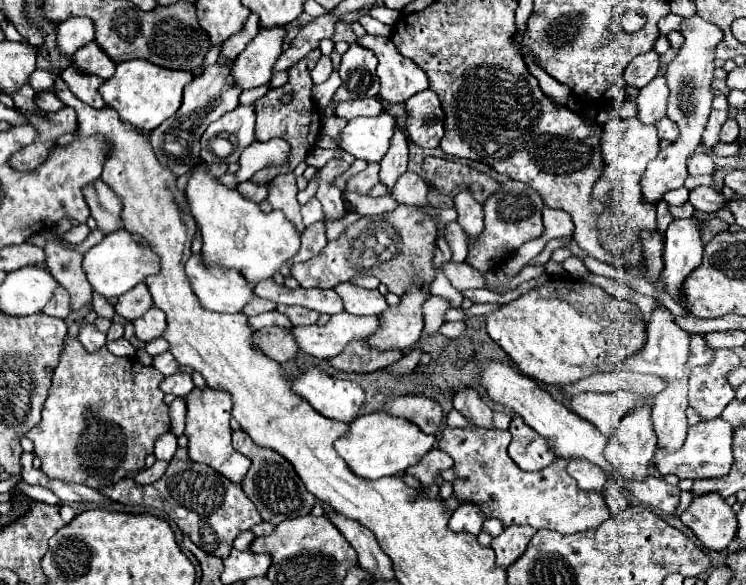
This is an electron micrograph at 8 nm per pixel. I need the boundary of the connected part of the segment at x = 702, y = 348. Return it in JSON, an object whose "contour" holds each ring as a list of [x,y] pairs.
{"contour":[[[692,333],[690,335],[690,357],[688,357],[688,369],[694,367],[704,367],[712,363],[712,355],[716,351],[706,347],[706,335],[702,333]]]}

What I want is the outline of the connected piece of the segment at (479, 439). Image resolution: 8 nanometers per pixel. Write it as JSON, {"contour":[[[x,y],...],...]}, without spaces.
{"contour":[[[444,427],[442,437],[438,441],[438,447],[448,453],[454,459],[454,497],[458,503],[476,503],[482,507],[484,517],[496,517],[508,525],[532,525],[534,529],[554,529],[560,533],[578,533],[586,529],[596,529],[600,523],[604,523],[610,513],[608,507],[602,499],[600,493],[594,491],[582,491],[578,489],[576,481],[566,473],[566,459],[556,459],[552,465],[548,465],[544,471],[524,471],[512,463],[508,455],[508,443],[510,443],[510,433],[508,431],[496,431],[496,429],[454,429],[454,427]]]}

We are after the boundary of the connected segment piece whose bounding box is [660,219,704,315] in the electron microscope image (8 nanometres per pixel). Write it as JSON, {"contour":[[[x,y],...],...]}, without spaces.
{"contour":[[[678,219],[664,233],[664,251],[662,251],[662,273],[660,283],[666,293],[684,309],[688,315],[688,303],[682,295],[684,279],[694,271],[702,261],[702,241],[700,231],[694,219]]]}

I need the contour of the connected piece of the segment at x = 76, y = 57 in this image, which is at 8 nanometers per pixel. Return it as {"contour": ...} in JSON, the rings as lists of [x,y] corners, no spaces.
{"contour":[[[94,41],[80,47],[72,55],[72,63],[76,65],[78,71],[82,71],[86,75],[96,75],[100,79],[110,79],[116,69],[116,63],[112,59],[108,59],[108,55]]]}

